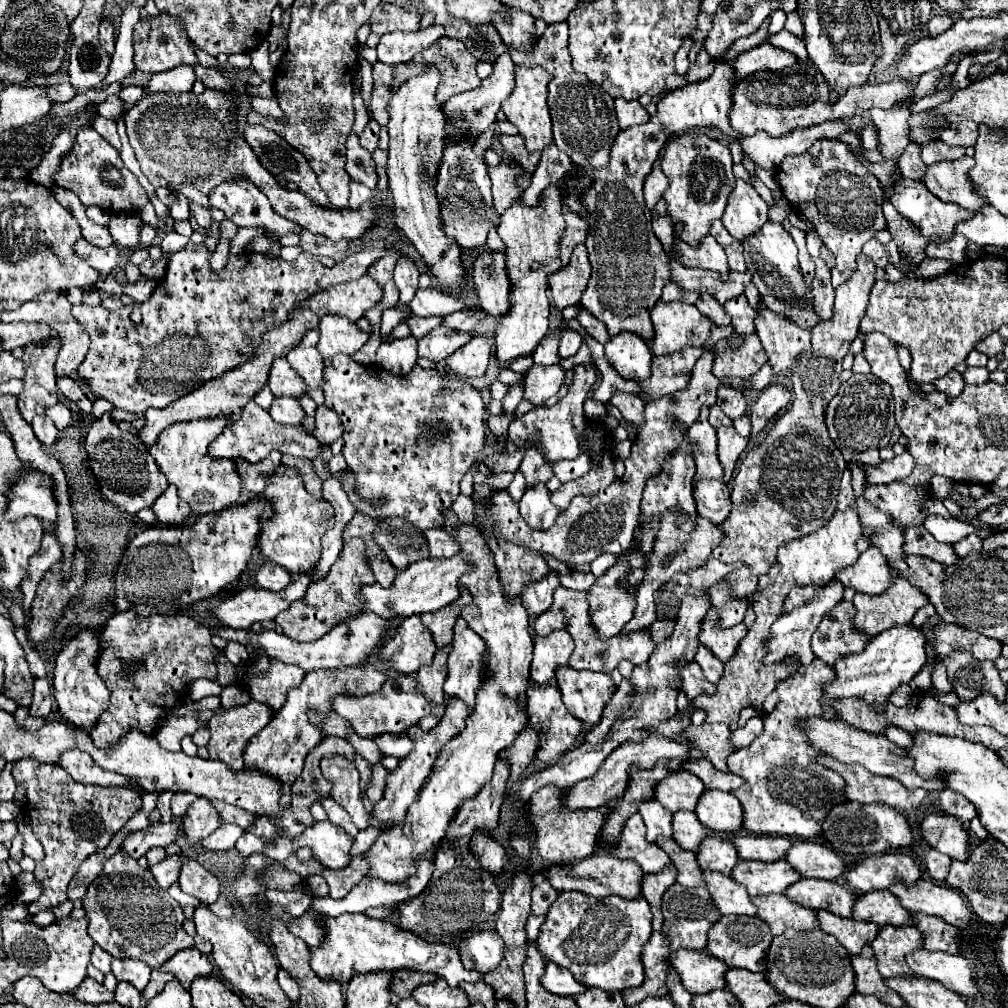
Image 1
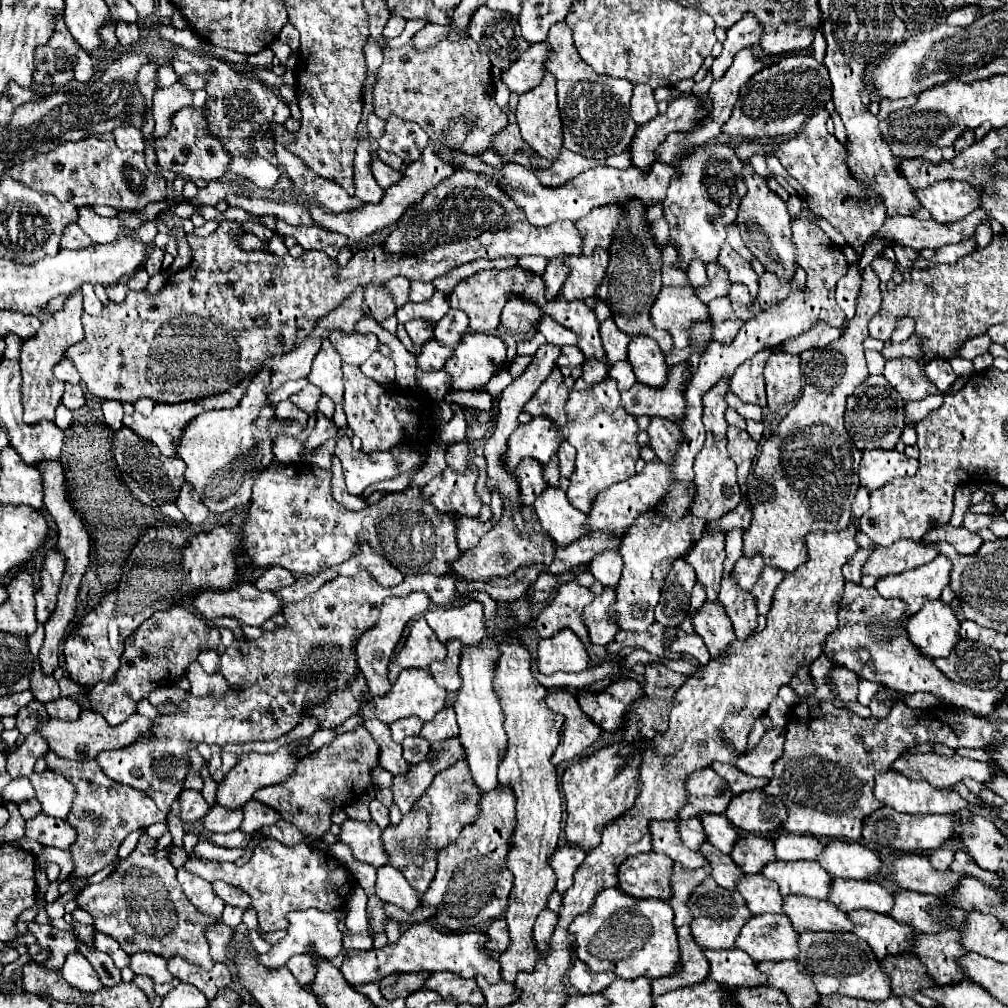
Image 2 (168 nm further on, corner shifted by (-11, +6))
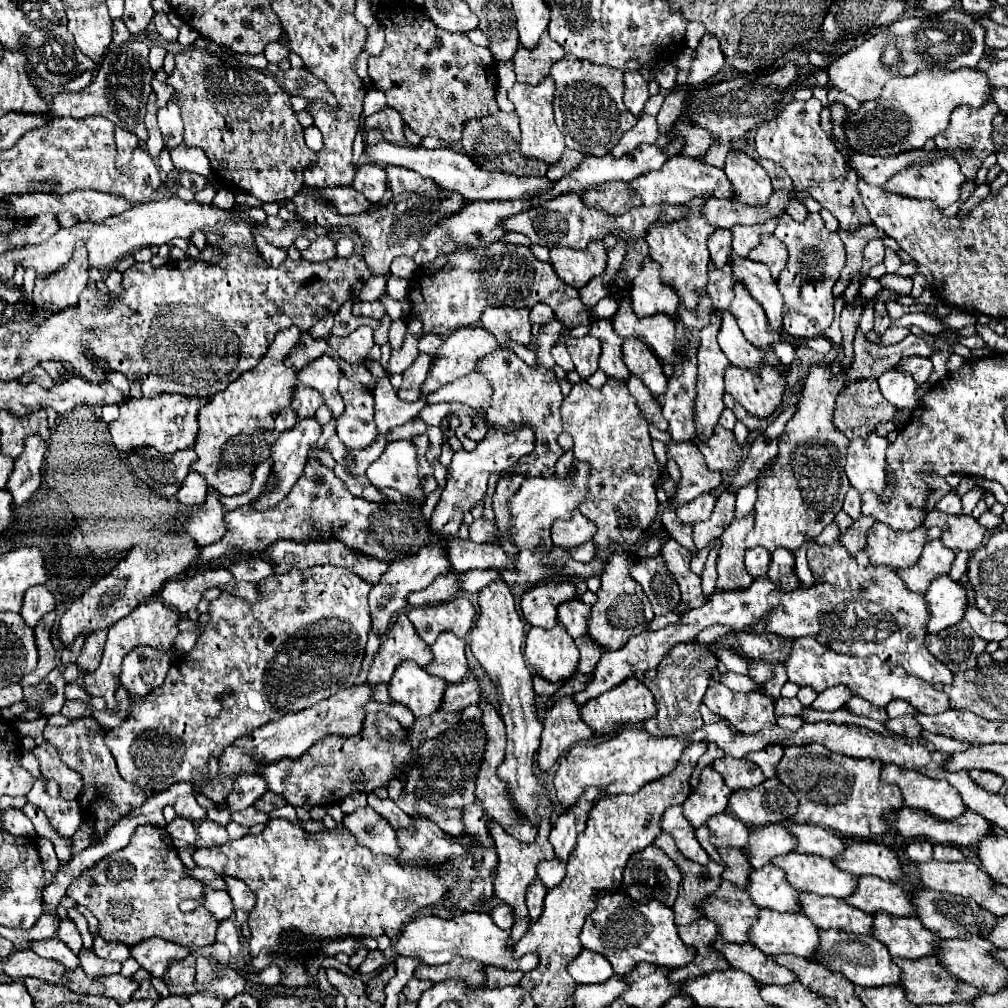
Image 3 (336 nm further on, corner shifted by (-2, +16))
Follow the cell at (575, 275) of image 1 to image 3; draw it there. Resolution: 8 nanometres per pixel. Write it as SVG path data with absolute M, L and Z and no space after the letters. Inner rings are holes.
M592 242L590 248L552 248L550 262L556 274L574 288L584 288L594 276L606 270L606 248L602 242Z

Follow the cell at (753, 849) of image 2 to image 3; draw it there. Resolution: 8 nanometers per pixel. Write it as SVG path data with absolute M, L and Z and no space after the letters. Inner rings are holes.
M770 824L752 832L750 842L746 846L746 854L750 856L750 864L758 870L772 862L772 858L794 852L798 842L782 824Z

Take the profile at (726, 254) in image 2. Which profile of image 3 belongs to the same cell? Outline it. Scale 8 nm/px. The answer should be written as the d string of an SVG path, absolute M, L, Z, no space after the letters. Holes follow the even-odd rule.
M734 252L730 254L734 276L740 278L740 282L748 288L754 300L758 300L768 316L770 332L782 332L782 312L784 312L784 302L782 294L776 288L776 280L770 276L770 270L760 264L752 262L748 258L740 258Z

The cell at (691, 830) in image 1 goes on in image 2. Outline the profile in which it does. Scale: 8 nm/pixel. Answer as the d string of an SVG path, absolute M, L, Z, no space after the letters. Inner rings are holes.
M703 814L701 824L707 834L707 842L713 844L723 854L727 854L733 848L735 840L739 838L735 828L727 818L723 818L723 814Z

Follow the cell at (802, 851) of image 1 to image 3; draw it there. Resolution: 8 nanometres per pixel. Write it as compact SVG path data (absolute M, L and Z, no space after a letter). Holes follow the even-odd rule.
M852 838L846 850L834 858L840 870L846 870L856 876L878 876L882 880L898 880L902 876L902 866L894 850L884 844Z

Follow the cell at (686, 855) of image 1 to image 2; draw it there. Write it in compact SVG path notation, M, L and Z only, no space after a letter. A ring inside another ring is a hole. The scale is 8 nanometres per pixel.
M705 842L703 846L699 846L699 852L707 858L709 866L711 866L711 878L727 888L727 890L735 890L735 882L739 876L743 876L743 872L739 870L739 866L727 856L727 854L721 854L719 850L715 850L709 842Z

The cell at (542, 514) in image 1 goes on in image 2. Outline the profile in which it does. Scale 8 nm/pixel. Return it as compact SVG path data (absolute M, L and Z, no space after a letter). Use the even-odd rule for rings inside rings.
M545 488L533 504L543 530L557 542L557 546L567 546L573 540L587 534L581 528L585 514L575 510L561 488Z

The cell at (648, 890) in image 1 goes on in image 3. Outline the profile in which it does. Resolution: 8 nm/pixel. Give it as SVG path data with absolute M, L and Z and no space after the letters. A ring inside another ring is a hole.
M660 832L654 844L662 848L680 866L684 874L680 896L672 908L676 914L676 924L684 926L694 920L700 920L702 914L698 912L698 906L714 888L718 888L718 882L722 882L722 866L716 864L714 860L710 860L708 866L690 862L686 856L682 856L682 852L678 852L674 838L666 832Z

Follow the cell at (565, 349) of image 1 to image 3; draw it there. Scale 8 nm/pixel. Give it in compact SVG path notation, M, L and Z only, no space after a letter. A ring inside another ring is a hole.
M536 304L532 310L530 310L530 320L536 322L536 324L546 324L550 318L552 318L552 308L548 304Z

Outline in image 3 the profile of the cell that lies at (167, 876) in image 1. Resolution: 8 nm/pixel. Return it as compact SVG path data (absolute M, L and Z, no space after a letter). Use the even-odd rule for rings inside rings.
M276 818L276 820L270 820L268 822L268 828L260 834L248 834L240 840L230 840L222 846L214 846L214 848L198 848L194 852L194 862L202 868L212 868L214 872L218 874L224 874L224 876L232 876L232 878L238 878L242 882L246 882L250 886L250 890L256 894L258 898L258 904L256 908L250 912L250 918L248 918L248 926L250 926L250 932L252 932L252 940L250 940L250 956L258 956L260 950L266 950L270 956L272 956L272 964L276 964L282 972L282 978L280 978L280 984L286 986L286 988L304 988L312 982L308 970L306 970L306 964L308 964L308 958L320 954L322 950L322 944L328 942L328 940L336 940L336 938L346 938L346 936L352 936L352 938L362 938L362 936L372 936L372 938L378 938L378 936L388 936L388 938L396 938L402 928L412 920L412 916L420 910L420 908L426 908L426 906L432 906L436 902L440 902L444 898L444 894L448 892L448 888L444 886L444 880L436 874L436 870L430 866L430 868L414 868L414 864L398 864L396 858L392 856L376 856L372 854L368 848L360 846L354 836L350 832L346 832L346 828L342 824L338 824L336 828L332 830L322 830L322 832L304 832L298 824L292 824L288 820L282 820L282 818ZM288 932L298 932L298 942L284 943L284 938L288 938Z

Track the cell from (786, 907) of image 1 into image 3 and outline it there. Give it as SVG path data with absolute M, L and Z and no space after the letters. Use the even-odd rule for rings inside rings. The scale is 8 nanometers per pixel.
M800 892L800 902L804 914L820 928L820 930L842 930L852 934L872 936L872 916L846 904L846 900L832 896L818 896L810 892Z

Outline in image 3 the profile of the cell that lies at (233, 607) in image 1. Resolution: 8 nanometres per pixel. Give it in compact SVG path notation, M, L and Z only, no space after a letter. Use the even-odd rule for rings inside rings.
M224 568L196 572L196 574L184 576L184 578L164 582L164 586L160 590L160 598L166 606L178 610L180 614L186 614L188 610L196 610L202 594L208 588L228 584L230 580L232 580L232 574Z

